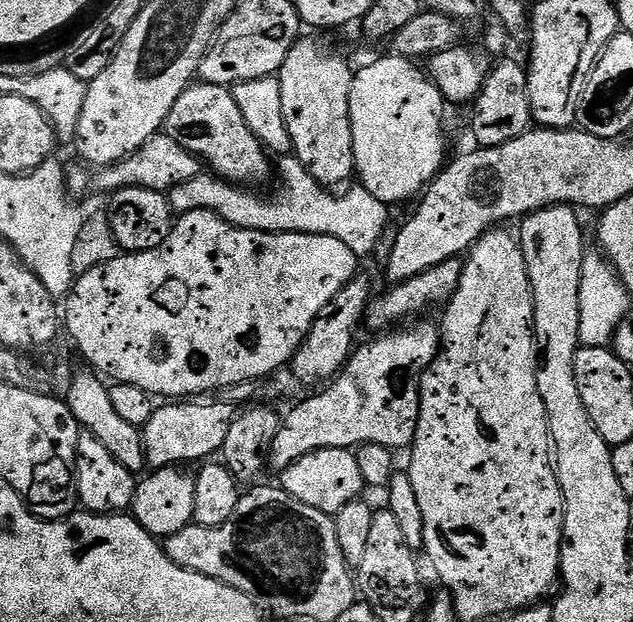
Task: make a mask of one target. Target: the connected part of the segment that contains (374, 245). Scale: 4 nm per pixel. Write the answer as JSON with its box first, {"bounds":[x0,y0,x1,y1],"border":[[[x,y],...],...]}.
{"bounds":[169,156,389,256],"border":[[[294,156],[278,159],[277,182],[278,178],[279,191],[262,198],[254,189],[225,182],[210,172],[200,172],[193,180],[177,184],[177,188],[169,191],[169,201],[176,215],[188,214],[191,210],[208,210],[221,216],[221,220],[246,230],[270,234],[324,234],[336,238],[360,256],[371,254],[378,248],[387,230],[389,206],[377,200],[366,188],[360,184],[352,185],[352,190],[344,198],[338,198],[335,195],[338,193],[320,186],[311,171]]]}

